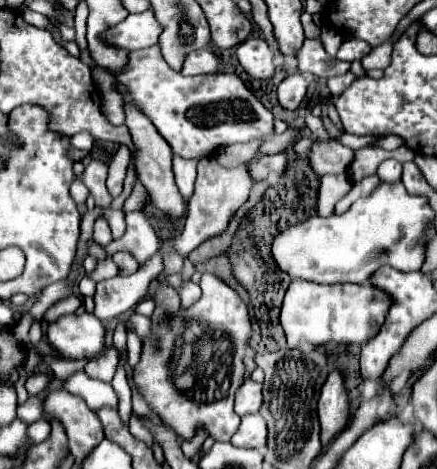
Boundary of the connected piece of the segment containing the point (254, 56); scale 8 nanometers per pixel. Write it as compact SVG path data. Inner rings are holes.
M250 37L236 49L238 61L244 67L244 71L252 79L270 79L274 75L274 53L270 51L268 43L258 37Z

